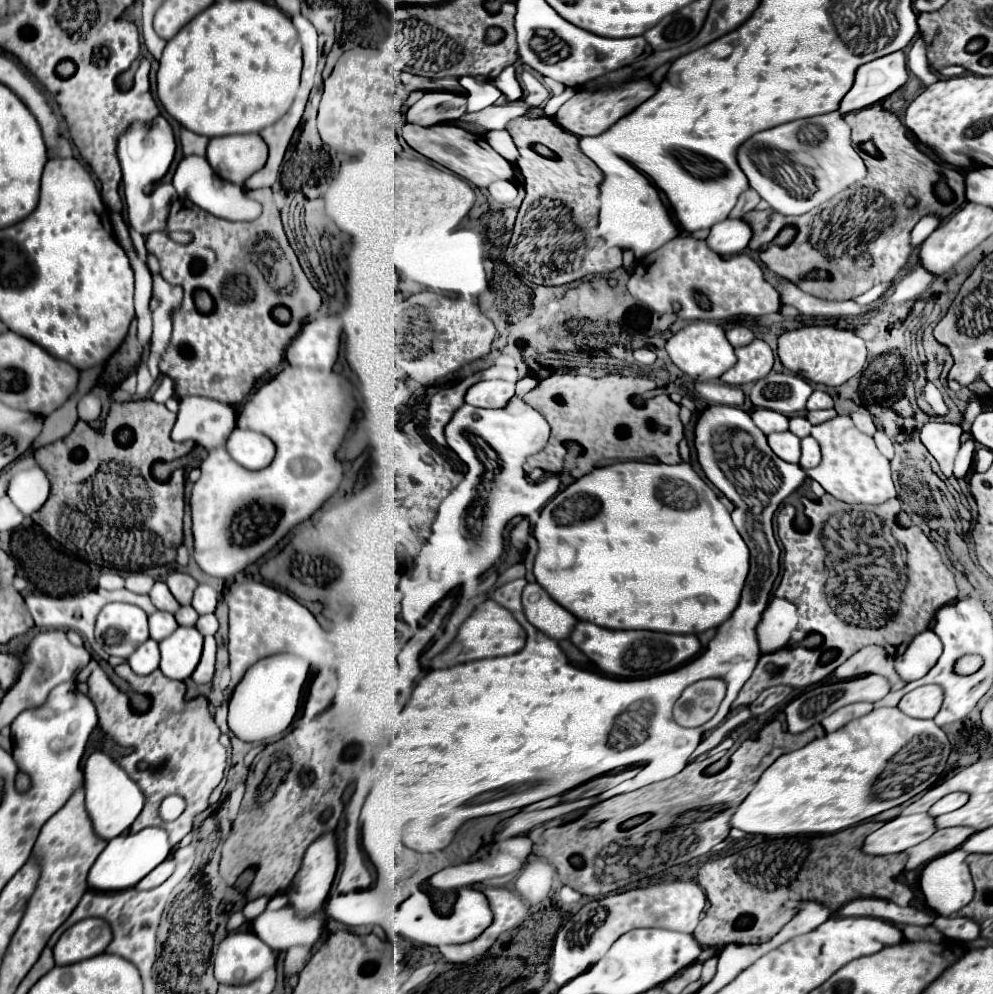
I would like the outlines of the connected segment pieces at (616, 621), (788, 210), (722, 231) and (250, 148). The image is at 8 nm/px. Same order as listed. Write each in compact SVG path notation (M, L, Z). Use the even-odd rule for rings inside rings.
M622 461L608 467L598 467L592 473L576 479L564 491L554 495L540 513L538 523L534 525L534 537L538 541L538 555L534 559L534 579L540 583L554 601L564 609L576 615L580 621L590 621L604 625L606 629L648 630L662 633L702 633L722 625L740 603L740 593L748 575L748 547L736 531L728 509L718 501L716 493L698 477L698 473L688 463L680 465L660 465L660 463L642 463L642 461Z
M838 111L760 131L738 147L736 159L750 187L782 215L808 213L812 207L818 207L866 175L864 161L850 145L850 127ZM800 167L810 175L814 191L802 189L800 183L804 179Z
M726 219L710 229L706 245L718 255L736 255L748 247L752 229L742 219Z
M258 133L224 135L210 139L206 159L218 177L234 185L244 185L248 177L266 165L268 147Z

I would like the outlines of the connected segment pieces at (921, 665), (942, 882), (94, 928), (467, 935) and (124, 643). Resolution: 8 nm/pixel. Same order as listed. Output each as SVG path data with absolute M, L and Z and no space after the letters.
M926 629L926 633L914 637L904 655L896 657L896 673L904 683L916 681L924 677L932 665L936 665L940 655L942 655L940 637Z
M954 849L926 863L920 875L920 887L934 911L948 911L952 915L966 907L974 897L974 885L964 849Z
M84 919L66 929L54 945L56 965L70 965L100 955L112 941L110 925L104 919Z
M466 887L458 891L458 899L448 915L438 915L434 911L430 897L422 891L416 891L396 909L392 917L392 929L406 939L440 947L440 945L460 945L460 943L474 941L476 937L482 935L482 931L486 931L492 925L492 921L494 921L494 915L492 915L486 895L474 887Z
M108 603L96 621L96 641L108 655L130 657L148 639L148 615L130 603Z

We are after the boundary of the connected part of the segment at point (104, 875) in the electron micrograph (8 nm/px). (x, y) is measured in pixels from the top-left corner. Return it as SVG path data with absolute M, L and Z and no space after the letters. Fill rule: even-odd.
M146 827L140 833L120 835L118 839L110 841L106 849L100 853L96 863L88 873L88 885L96 891L122 891L134 887L142 881L154 867L158 867L171 854L169 833L162 827Z

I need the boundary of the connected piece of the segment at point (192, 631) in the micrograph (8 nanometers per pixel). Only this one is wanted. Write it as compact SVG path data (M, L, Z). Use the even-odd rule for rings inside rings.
M178 627L170 637L160 641L160 653L160 671L170 679L184 681L200 661L202 635L196 627Z

